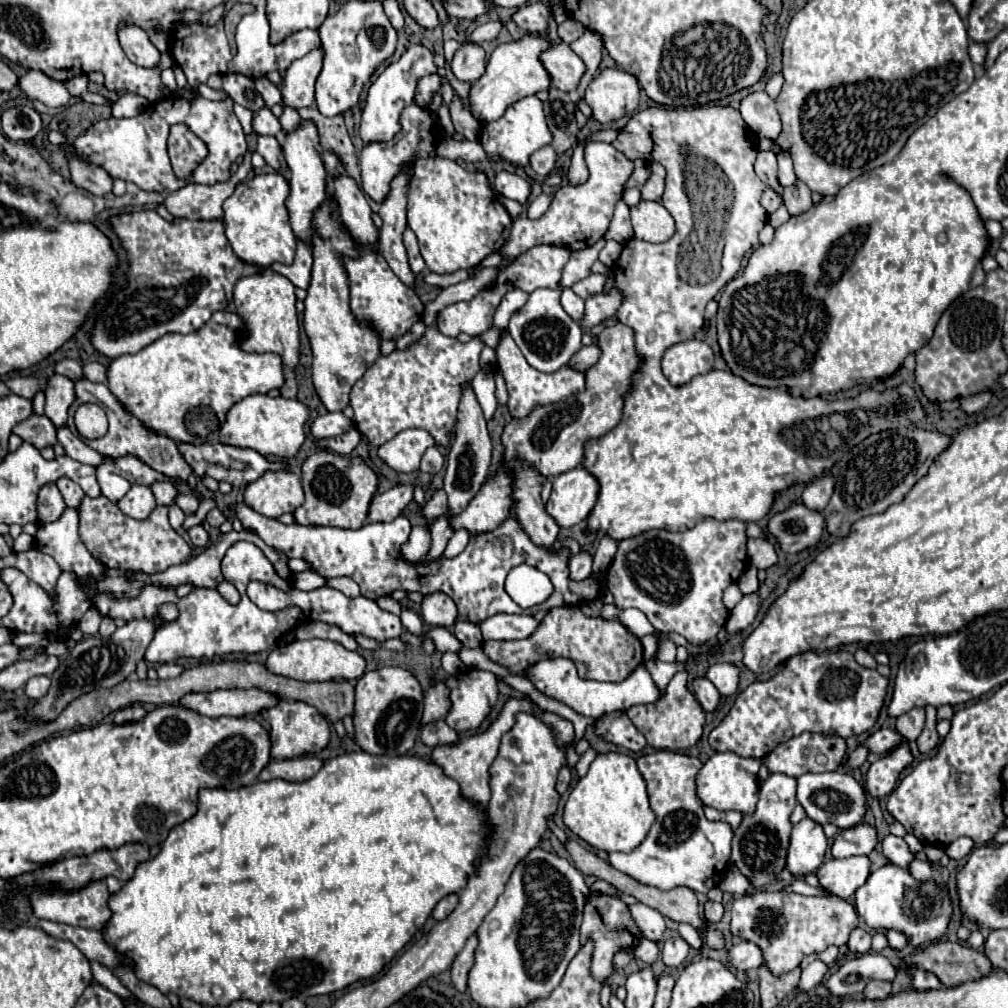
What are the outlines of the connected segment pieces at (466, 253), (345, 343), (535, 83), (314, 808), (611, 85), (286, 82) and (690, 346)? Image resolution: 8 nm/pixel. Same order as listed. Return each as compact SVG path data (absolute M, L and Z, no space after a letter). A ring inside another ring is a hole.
M419 159L409 185L407 225L419 241L427 269L439 275L471 269L489 253L499 251L509 239L511 217L491 193L487 177L479 171L465 171L453 159Z
M331 201L329 205L323 205L313 219L317 229L315 237L311 239L313 273L303 313L305 333L313 349L313 385L327 411L345 409L351 387L379 357L379 335L367 325L359 325L349 309L349 281L341 265L341 255L357 257L359 253L353 239L347 235L347 229L337 221L335 211L337 203Z
M525 33L517 41L499 45L491 53L491 59L487 63L487 71L483 73L483 77L471 83L471 97L469 97L471 113L477 119L489 123L489 121L499 119L505 113L505 109L513 105L515 101L527 95L535 95L539 91L549 91L551 79L539 59L541 53L547 51L549 47L553 47L553 43L547 35L533 35L533 33Z
M355 751L355 753L345 753L345 755L339 755L339 757L333 757L329 761L323 763L323 767L319 769L319 773L315 773L311 779L307 781L301 781L301 783L289 783L289 781L283 781L283 779L271 779L267 783L253 783L253 785L247 785L247 787L241 787L241 789L201 789L199 791L199 805L197 805L197 813L195 817L191 817L189 821L177 825L169 837L165 839L159 855L155 859L149 859L145 863L141 863L133 875L131 881L127 881L123 885L123 889L115 895L111 895L109 899L109 907L113 911L113 917L109 921L109 925L105 927L103 935L107 939L107 943L111 947L115 947L119 953L125 953L127 957L133 959L135 963L135 973L141 981L145 983L151 983L155 985L159 991L163 993L177 993L179 997L189 997L197 1003L207 1003L207 1005L229 1005L237 999L249 999L249 1001L255 1001L255 1003L263 1003L263 1001L275 1001L275 1003L283 1003L285 999L291 999L291 997L297 997L297 999L305 999L305 997L311 997L311 995L327 995L327 993L335 993L335 991L343 991L345 987L349 987L351 983L359 981L359 979L369 979L369 977L375 977L381 973L381 969L385 965L391 963L391 959L395 957L395 953L399 953L409 941L411 937L423 927L423 923L427 921L427 917L431 915L433 907L445 897L445 895L451 895L451 893L459 893L465 883L469 881L469 875L473 875L473 871L477 871L477 863L481 863L481 859L485 859L485 843L489 843L489 823L485 823L485 809L479 805L479 803L473 803L471 799L465 799L461 795L461 787L457 781L449 779L441 767L437 767L437 763L429 761L429 759L421 759L417 755L369 755L367 751ZM289 963L289 971L279 971L283 969L285 965Z
M605 69L589 83L585 101L593 111L593 119L599 123L617 121L635 113L639 103L637 77L623 69Z
M319 47L289 65L281 87L285 105L299 109L315 103L315 81L321 73L321 59L323 51Z
M687 339L663 355L663 375L673 385L683 385L713 367L713 349L703 339Z

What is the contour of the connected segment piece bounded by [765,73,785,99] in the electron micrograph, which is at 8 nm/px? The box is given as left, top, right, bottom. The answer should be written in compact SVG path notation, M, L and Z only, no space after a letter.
M775 73L771 79L769 79L769 83L767 83L767 87L765 87L765 91L775 99L777 97L777 93L781 91L781 87L783 87L783 73Z

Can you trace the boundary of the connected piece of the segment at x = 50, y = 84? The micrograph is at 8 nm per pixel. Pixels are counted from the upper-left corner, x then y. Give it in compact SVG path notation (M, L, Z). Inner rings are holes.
M27 71L23 77L19 77L19 87L29 99L37 99L47 107L63 107L71 97L61 81L49 79L41 71Z

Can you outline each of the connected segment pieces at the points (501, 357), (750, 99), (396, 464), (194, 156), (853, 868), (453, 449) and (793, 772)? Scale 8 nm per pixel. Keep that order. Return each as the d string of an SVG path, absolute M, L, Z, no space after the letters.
M505 331L499 339L499 345L495 347L497 353L497 369L501 371L505 383L507 383L507 391L509 391L509 407L511 407L511 415L513 417L525 417L529 415L529 411L535 405L547 405L547 403L557 403L561 399L565 399L571 393L577 393L583 389L585 385L585 375L571 369L571 367L561 367L555 373L541 373L537 369L533 369L523 353L519 351L519 347L513 343L513 337L509 335L509 331Z
M765 91L751 93L741 101L741 117L759 139L776 139L782 131L781 119L775 101Z
M405 429L379 447L379 457L395 471L411 473L421 465L425 449L435 447L435 439L425 429Z
M183 123L171 127L169 157L179 179L187 179L193 173L193 167L197 167L197 163L201 163L205 155L209 155L205 143L201 143L201 139L197 139L197 135L189 131L189 127L185 127Z
M849 857L849 859L831 859L817 869L817 877L823 889L849 899L871 875L869 857Z
M471 381L463 383L461 389L463 389L461 391L463 395L461 395L461 403L459 403L453 443L451 443L449 455L447 455L447 471L445 471L445 483L443 483L443 489L447 491L447 497L449 497L451 513L461 513L467 507L467 503L475 497L475 493L481 489L481 485L485 483L485 479L489 475L491 451L493 451L487 423L483 419L483 411L475 397Z
M801 733L781 745L777 745L763 763L769 767L771 773L785 773L789 777L801 777L805 773L823 773L823 771L837 771L841 769L847 755L847 743L839 735L825 735L825 733Z

